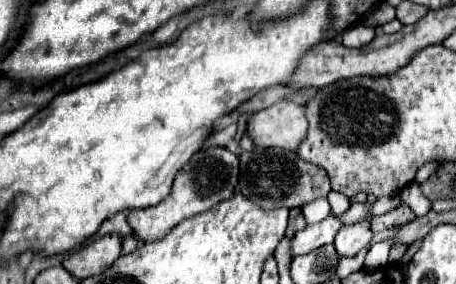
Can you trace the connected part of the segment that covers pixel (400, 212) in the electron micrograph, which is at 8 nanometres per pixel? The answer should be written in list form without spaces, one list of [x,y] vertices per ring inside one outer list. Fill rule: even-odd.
[[[400,203],[396,209],[388,211],[386,215],[374,217],[374,219],[370,221],[370,229],[372,229],[372,233],[380,233],[380,231],[384,231],[384,229],[402,227],[402,225],[414,221],[414,217],[416,217],[416,215],[412,213],[412,209],[410,209],[406,203]]]

